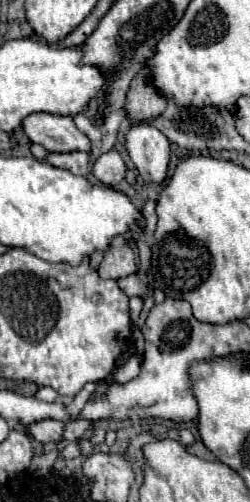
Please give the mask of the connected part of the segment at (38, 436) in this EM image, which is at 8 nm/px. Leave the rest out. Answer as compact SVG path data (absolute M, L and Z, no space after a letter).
M45 419L45 421L37 421L37 423L29 425L27 431L31 433L31 437L35 441L41 441L41 443L59 443L63 433L65 433L65 423L53 421L53 419Z

